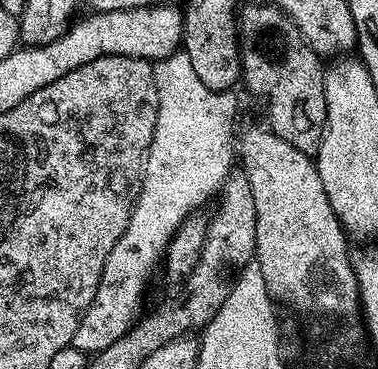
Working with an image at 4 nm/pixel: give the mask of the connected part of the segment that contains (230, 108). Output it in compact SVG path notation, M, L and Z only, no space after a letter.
M182 49L154 63L154 80L158 94L156 133L146 154L138 199L134 203L130 220L120 241L116 241L112 253L108 253L94 302L78 322L74 334L73 346L87 353L108 349L108 345L120 341L120 337L124 337L134 326L140 315L138 310L142 307L142 294L150 283L150 274L157 267L159 270L166 246L172 241L182 222L201 208L198 207L201 203L208 202L210 198L211 202L219 194L222 184L232 173L230 166L235 166L236 163L236 147L232 142L232 136L236 131L234 118L238 115L238 103L234 100L235 92L208 89L208 85L204 85L204 81L200 81L200 77L192 70L192 61L188 61L186 52Z

